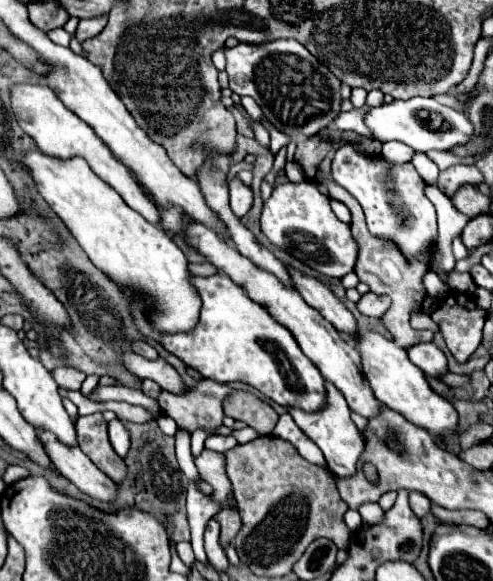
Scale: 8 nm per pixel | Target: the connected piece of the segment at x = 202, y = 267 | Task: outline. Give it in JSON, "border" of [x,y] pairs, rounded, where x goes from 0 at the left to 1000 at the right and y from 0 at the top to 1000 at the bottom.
{"border":[[[412,451],[412,454],[383,454],[383,468],[387,468],[391,475],[432,475],[432,472],[440,472],[440,465],[428,461],[424,451]]]}

